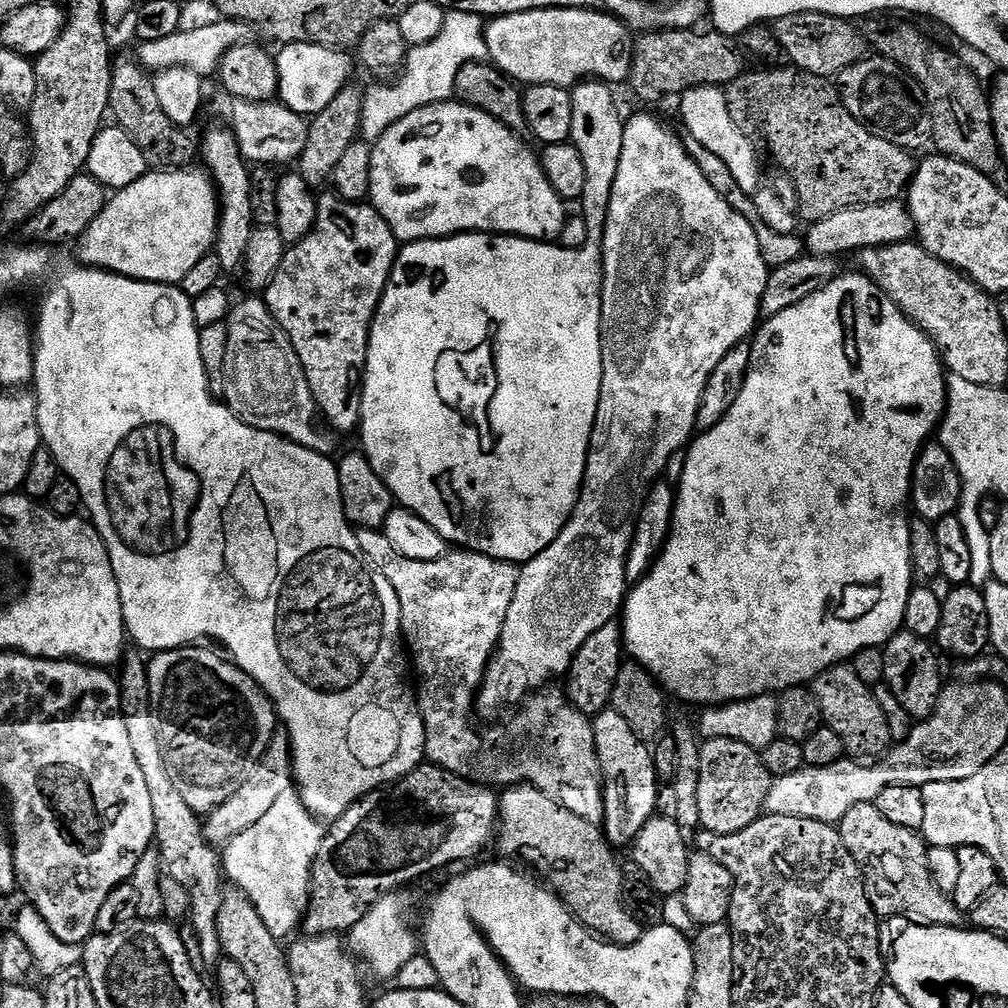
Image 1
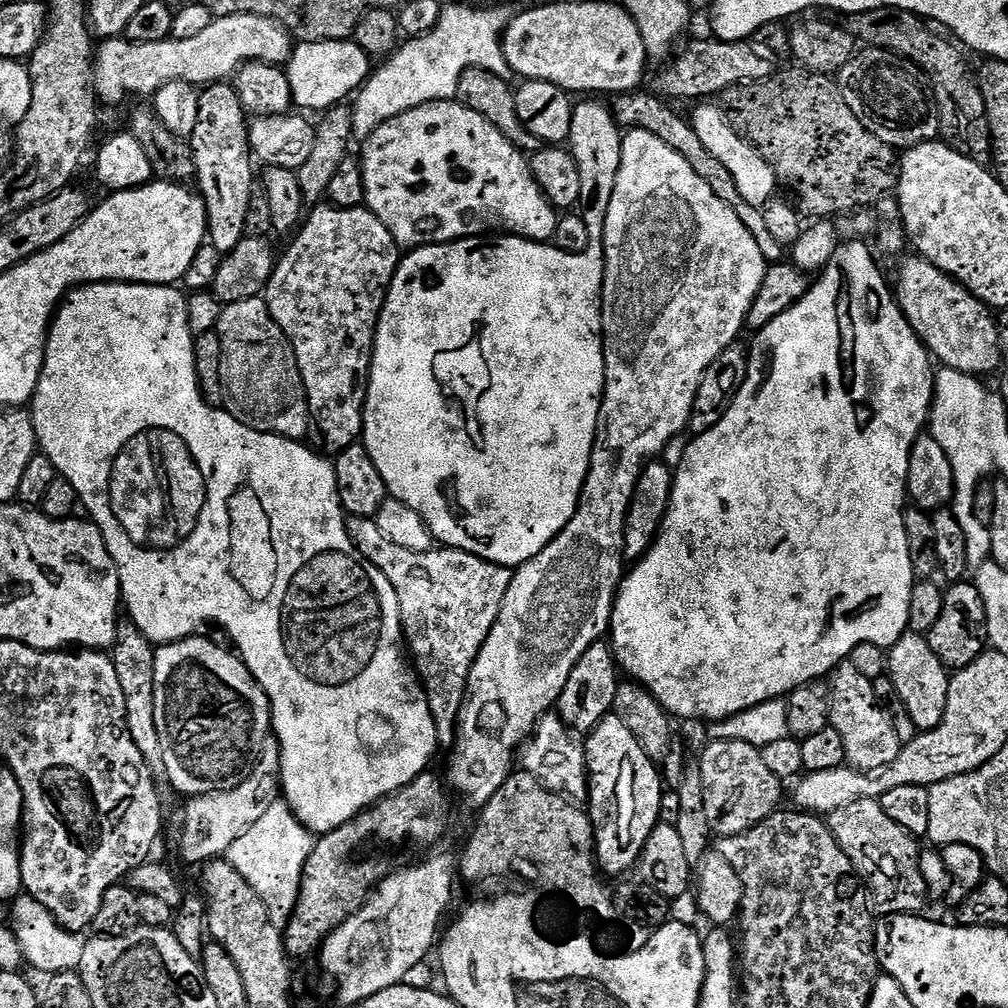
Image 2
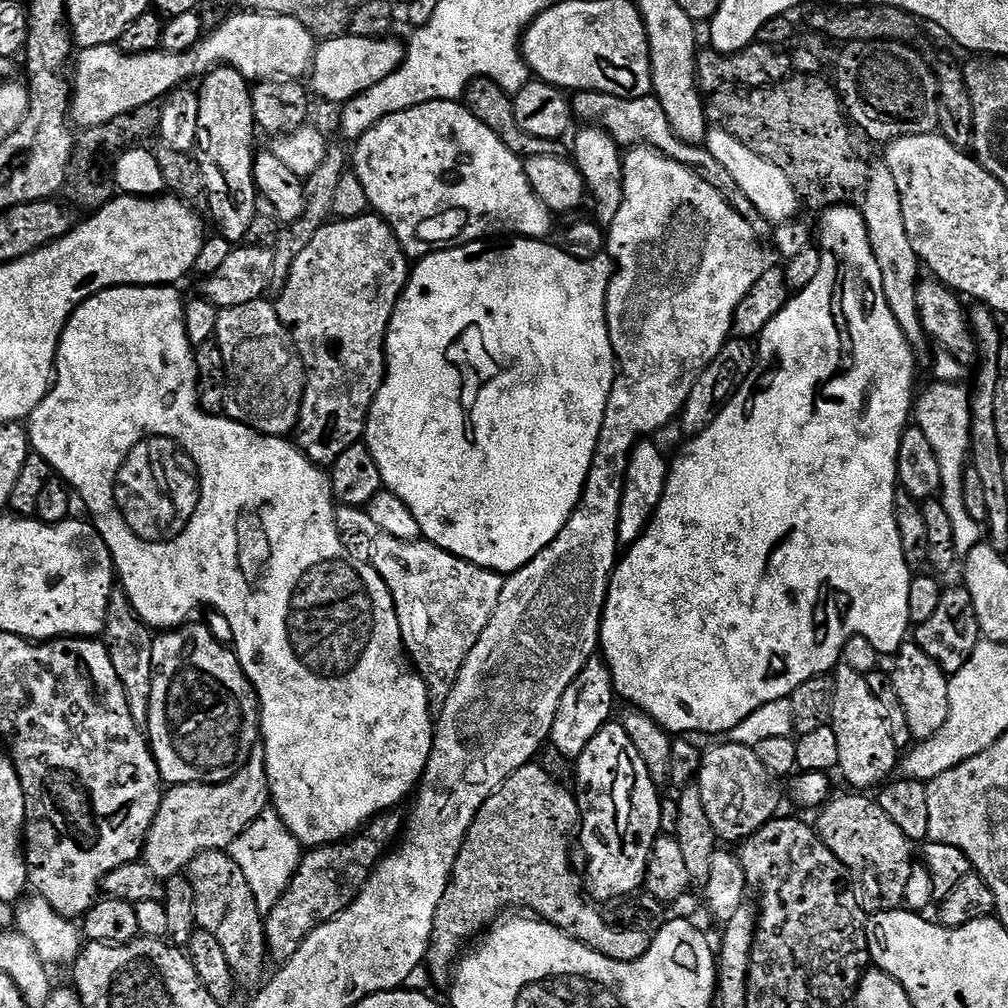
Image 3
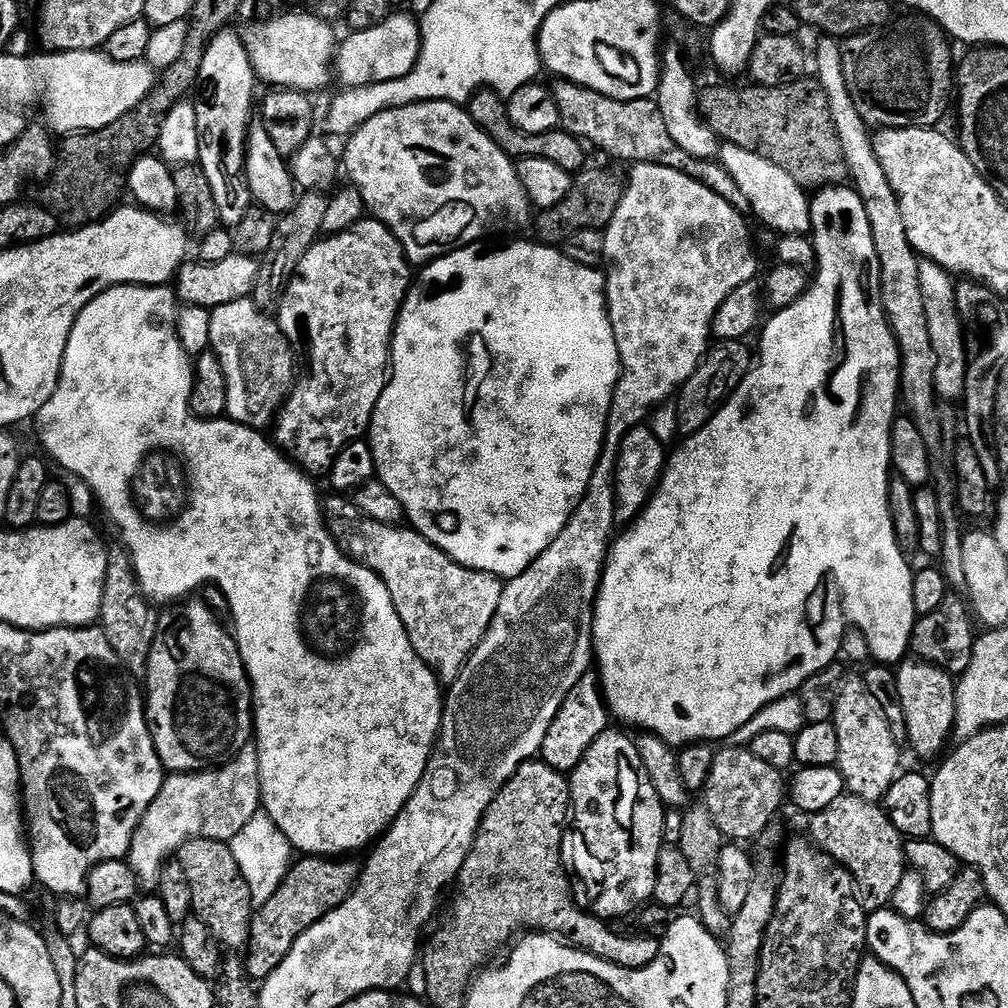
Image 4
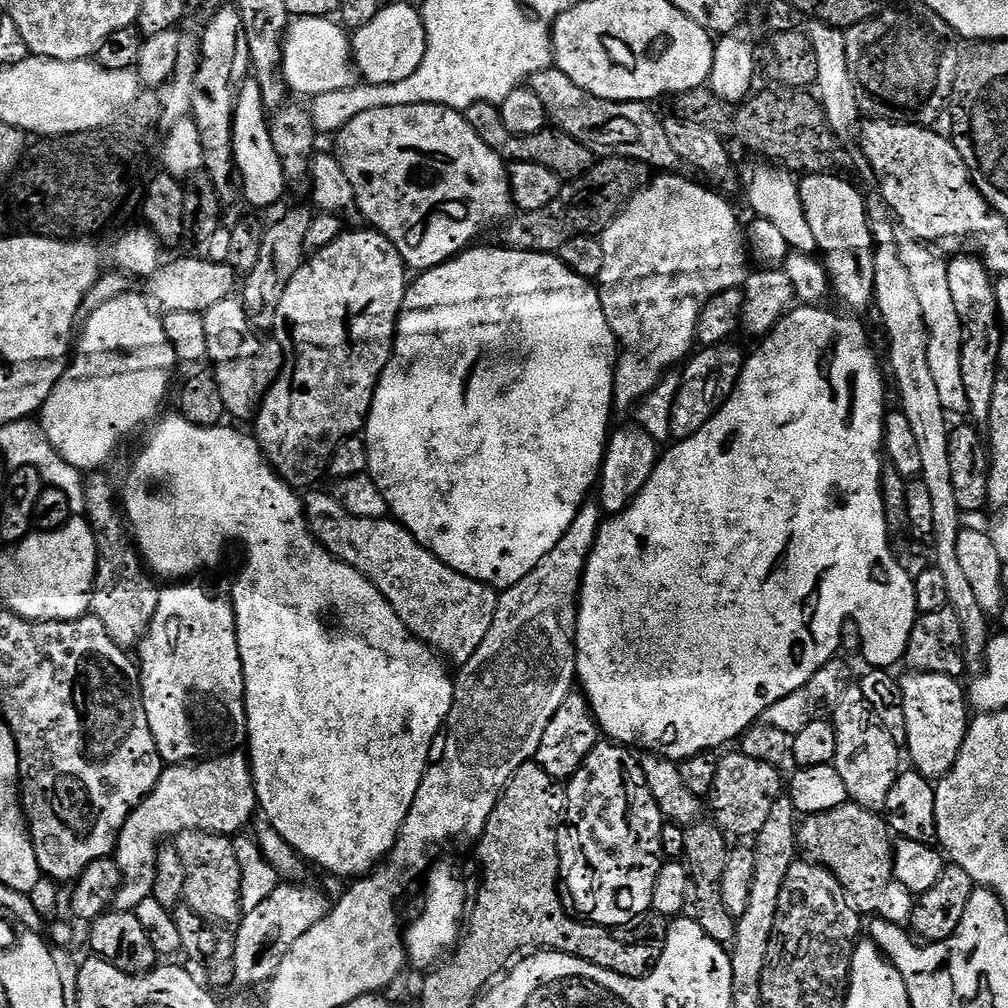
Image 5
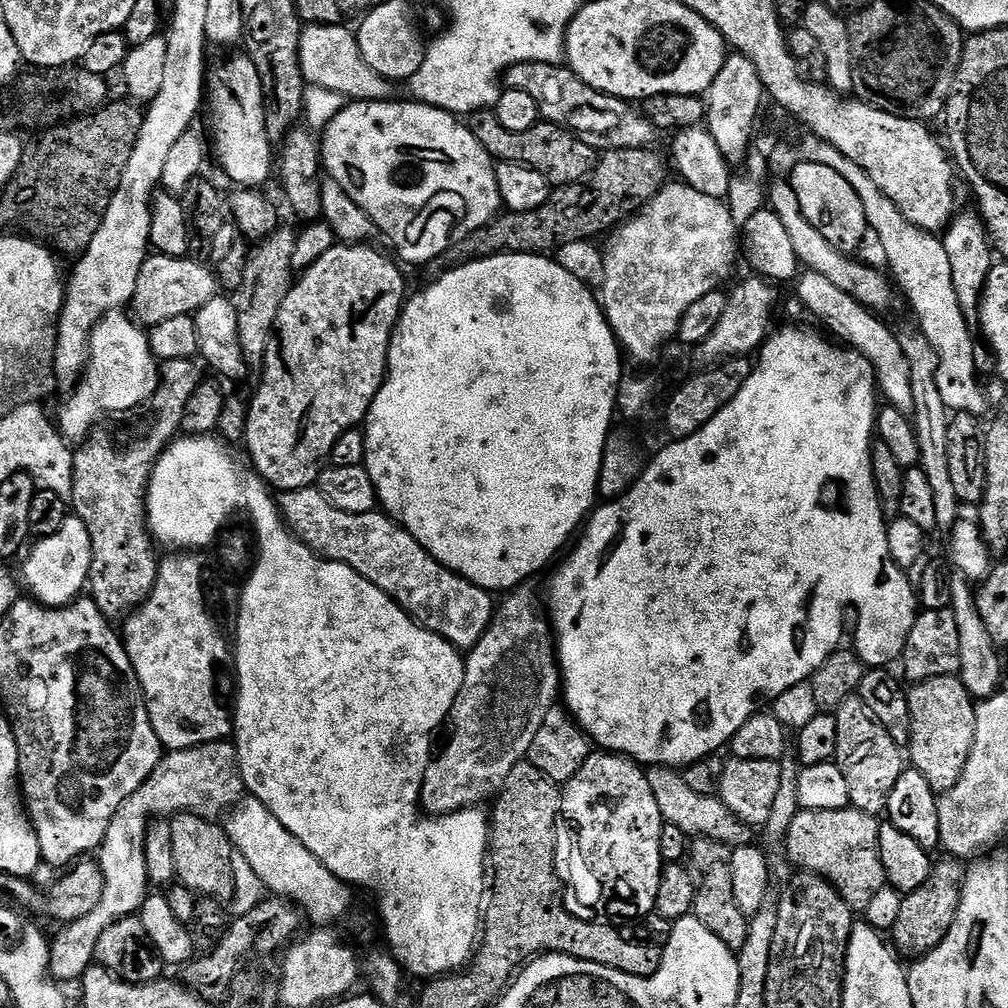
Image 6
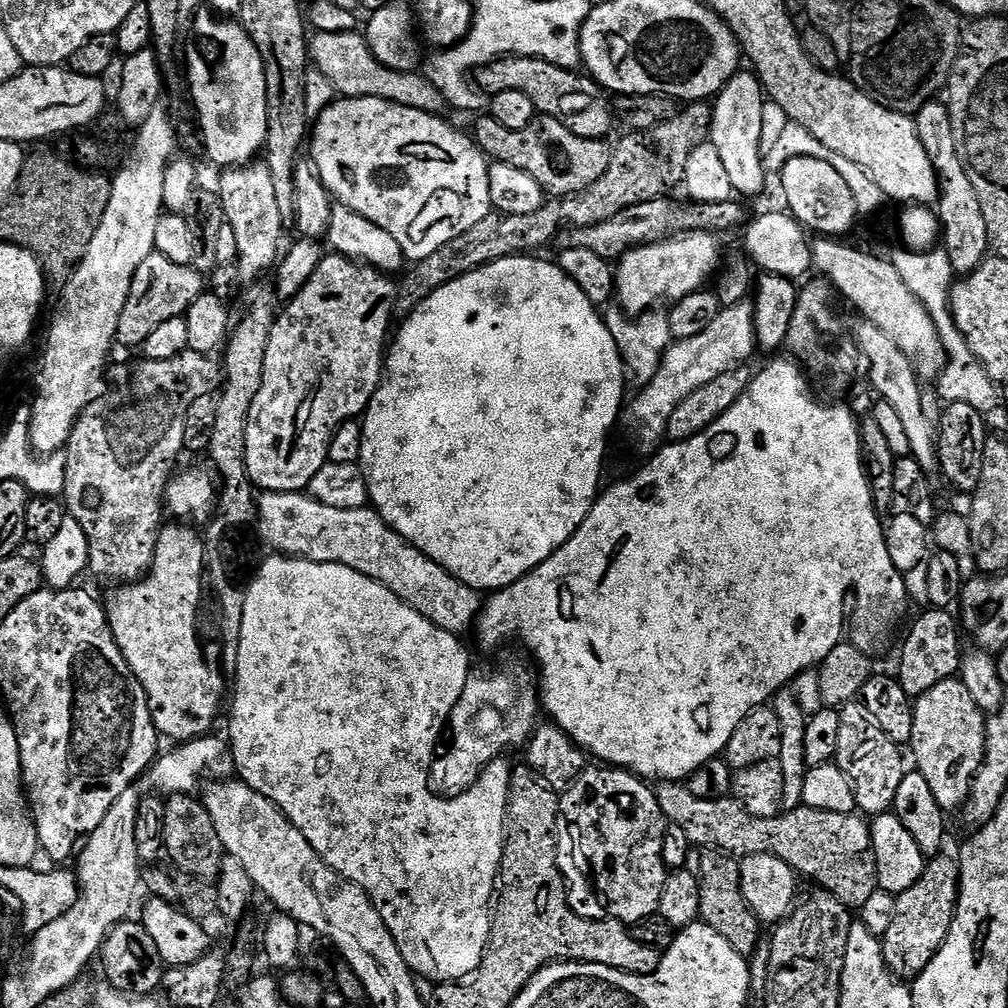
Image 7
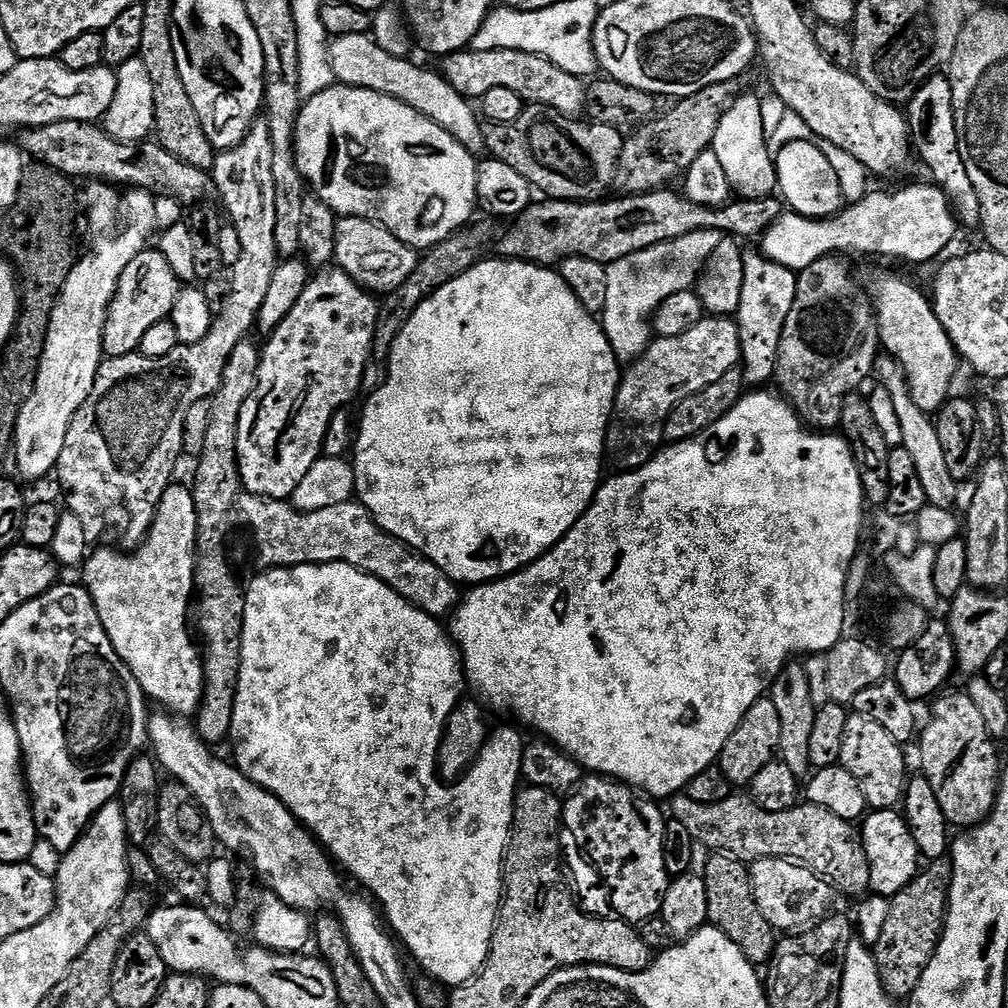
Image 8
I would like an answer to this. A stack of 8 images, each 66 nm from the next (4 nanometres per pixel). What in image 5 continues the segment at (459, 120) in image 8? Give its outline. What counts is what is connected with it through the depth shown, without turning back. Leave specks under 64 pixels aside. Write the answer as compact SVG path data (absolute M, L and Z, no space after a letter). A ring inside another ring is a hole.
M326 16L293 19L288 25L288 33L284 35L284 80L295 95L297 92L300 96L308 96L307 98L331 92L347 92L358 80L358 69L354 63L349 33L335 19Z

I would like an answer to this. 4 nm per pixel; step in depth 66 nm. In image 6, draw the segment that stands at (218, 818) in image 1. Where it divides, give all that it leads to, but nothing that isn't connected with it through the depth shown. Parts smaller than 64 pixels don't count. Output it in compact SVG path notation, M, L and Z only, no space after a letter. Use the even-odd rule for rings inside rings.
M235 743L203 744L197 748L161 755L150 778L146 778L146 782L138 786L138 790L134 790L134 794L130 794L122 806L118 806L118 814L114 814L110 830L106 830L106 838L98 849L99 868L105 880L102 900L90 914L72 923L65 923L56 941L55 938L51 941L51 975L60 982L79 981L84 971L93 967L102 930L122 918L139 913L150 895L144 843L148 823L153 817L193 812L196 816L220 818L240 803L245 792L240 763L236 760Z

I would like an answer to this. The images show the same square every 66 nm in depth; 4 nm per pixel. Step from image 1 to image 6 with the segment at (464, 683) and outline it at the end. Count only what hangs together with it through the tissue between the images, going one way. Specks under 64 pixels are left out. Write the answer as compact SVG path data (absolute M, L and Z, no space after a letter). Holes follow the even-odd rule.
M316 486L283 493L278 503L285 523L316 555L349 564L395 600L416 623L446 638L455 648L471 650L488 633L494 615L493 593L442 566L383 511L354 514L338 510Z

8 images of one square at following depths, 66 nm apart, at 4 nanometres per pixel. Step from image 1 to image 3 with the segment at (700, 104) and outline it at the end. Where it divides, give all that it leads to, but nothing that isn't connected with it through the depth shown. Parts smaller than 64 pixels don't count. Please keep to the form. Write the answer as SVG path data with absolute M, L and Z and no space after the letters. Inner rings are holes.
M717 127L709 131L706 147L710 154L714 154L714 158L718 158L718 162L722 162L722 166L726 166L726 170L734 177L734 182L738 182L738 190L742 190L742 194L754 202L758 214L766 217L773 226L797 219L799 212L796 211L801 211L802 208L800 195L794 186L790 186L790 178L786 178L786 174L782 174L774 162L754 154L754 150L738 142L734 134L726 134L726 130Z

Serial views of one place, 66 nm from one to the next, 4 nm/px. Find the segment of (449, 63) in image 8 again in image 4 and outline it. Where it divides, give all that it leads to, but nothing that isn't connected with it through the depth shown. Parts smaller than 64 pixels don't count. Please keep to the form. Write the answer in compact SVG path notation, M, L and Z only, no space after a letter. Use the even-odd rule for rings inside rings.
M557 79L551 85L554 98L558 102L560 111L560 128L572 136L577 136L581 142L593 144L601 148L608 156L616 160L628 160L638 164L657 164L666 166L670 170L678 170L694 182L702 182L714 194L718 194L734 210L741 214L751 213L750 202L746 202L746 194L738 190L738 182L730 178L723 164L716 160L703 160L694 158L670 138L670 130L666 130L666 122L662 118L662 110L656 105L655 99L647 100L615 100L606 94L598 94L586 86L578 86L569 80ZM556 83L556 84L555 84ZM589 140L589 141L588 141Z

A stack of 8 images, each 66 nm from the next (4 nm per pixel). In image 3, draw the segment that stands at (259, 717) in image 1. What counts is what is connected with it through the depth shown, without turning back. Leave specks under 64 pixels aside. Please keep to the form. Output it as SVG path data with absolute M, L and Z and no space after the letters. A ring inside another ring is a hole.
M188 624L164 630L154 639L154 674L152 675L152 689L150 690L150 710L148 711L148 723L146 735L152 750L152 757L160 771L161 781L165 785L177 784L222 784L224 781L235 776L236 772L248 763L250 754L261 743L260 735L260 700L256 697L256 687L250 683L248 676L240 665L239 655L227 643L216 640L216 636L204 624Z

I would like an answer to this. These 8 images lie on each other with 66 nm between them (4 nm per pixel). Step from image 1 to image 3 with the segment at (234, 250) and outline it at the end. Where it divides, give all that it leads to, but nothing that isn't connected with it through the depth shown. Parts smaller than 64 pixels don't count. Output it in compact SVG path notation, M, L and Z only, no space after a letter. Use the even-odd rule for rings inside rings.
M231 66L205 72L199 84L196 92L198 134L194 152L204 179L203 199L208 200L208 212L216 223L215 231L236 246L247 237L250 222L258 211L258 193L254 182L258 129L252 105L252 88L249 80Z

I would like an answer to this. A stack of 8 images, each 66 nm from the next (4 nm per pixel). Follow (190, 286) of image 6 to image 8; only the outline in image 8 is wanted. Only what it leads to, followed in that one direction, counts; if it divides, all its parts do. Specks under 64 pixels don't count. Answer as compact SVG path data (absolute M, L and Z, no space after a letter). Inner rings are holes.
M146 250L126 266L126 274L118 284L116 296L108 308L108 321L104 327L104 350L109 357L125 356L139 349L146 332L158 322L171 317L182 291L182 282L170 270L170 262L158 250Z

